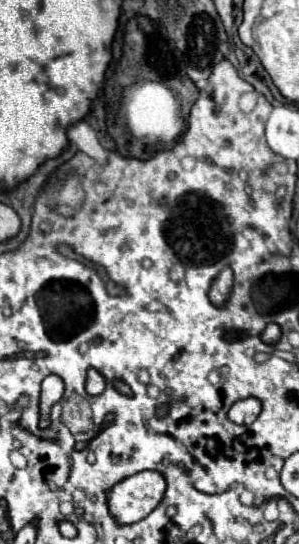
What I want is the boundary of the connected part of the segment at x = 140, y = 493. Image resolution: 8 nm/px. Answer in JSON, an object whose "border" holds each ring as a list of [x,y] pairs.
{"border":[[[159,472],[133,474],[107,490],[107,503],[117,524],[135,524],[151,514],[165,494],[165,480]]]}

